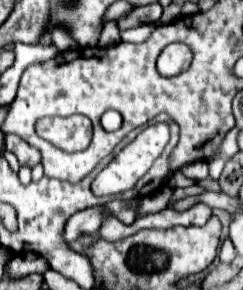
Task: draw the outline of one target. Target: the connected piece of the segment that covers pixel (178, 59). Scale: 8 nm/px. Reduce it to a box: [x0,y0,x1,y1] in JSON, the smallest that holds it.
[158,43,192,77]

